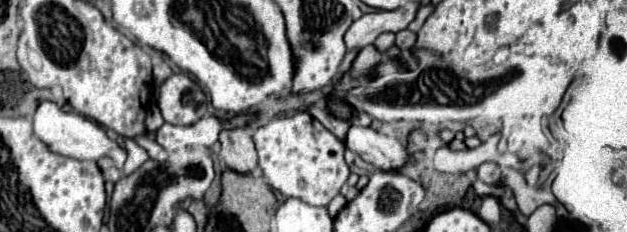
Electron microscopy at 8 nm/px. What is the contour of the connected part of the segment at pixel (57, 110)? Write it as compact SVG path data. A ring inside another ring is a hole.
M40 101L40 105L36 107L34 113L34 135L54 153L72 157L72 159L100 159L104 155L112 157L116 161L116 167L122 169L124 161L126 161L126 151L122 147L118 147L116 141L112 141L106 135L106 129L98 123L92 123L88 117L76 113L76 111L64 111L60 103L54 101Z

